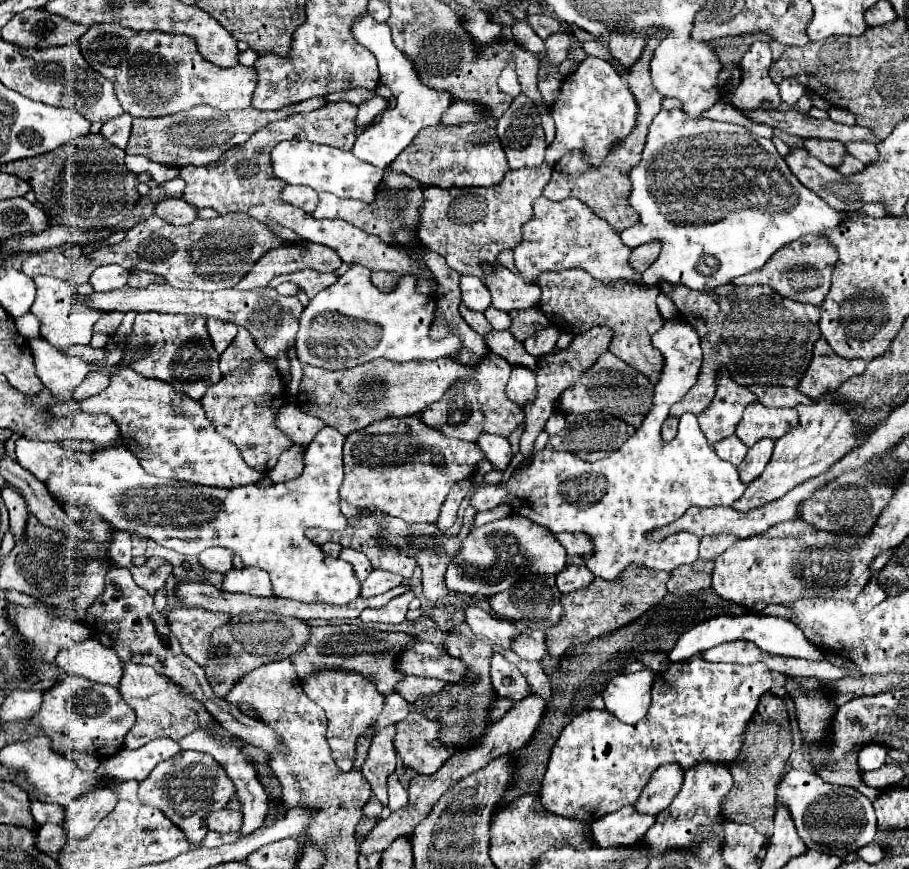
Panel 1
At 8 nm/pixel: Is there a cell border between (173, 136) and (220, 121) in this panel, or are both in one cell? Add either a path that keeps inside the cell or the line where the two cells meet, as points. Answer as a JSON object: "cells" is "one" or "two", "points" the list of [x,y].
{"cells":"one","points":[[197,138]]}

